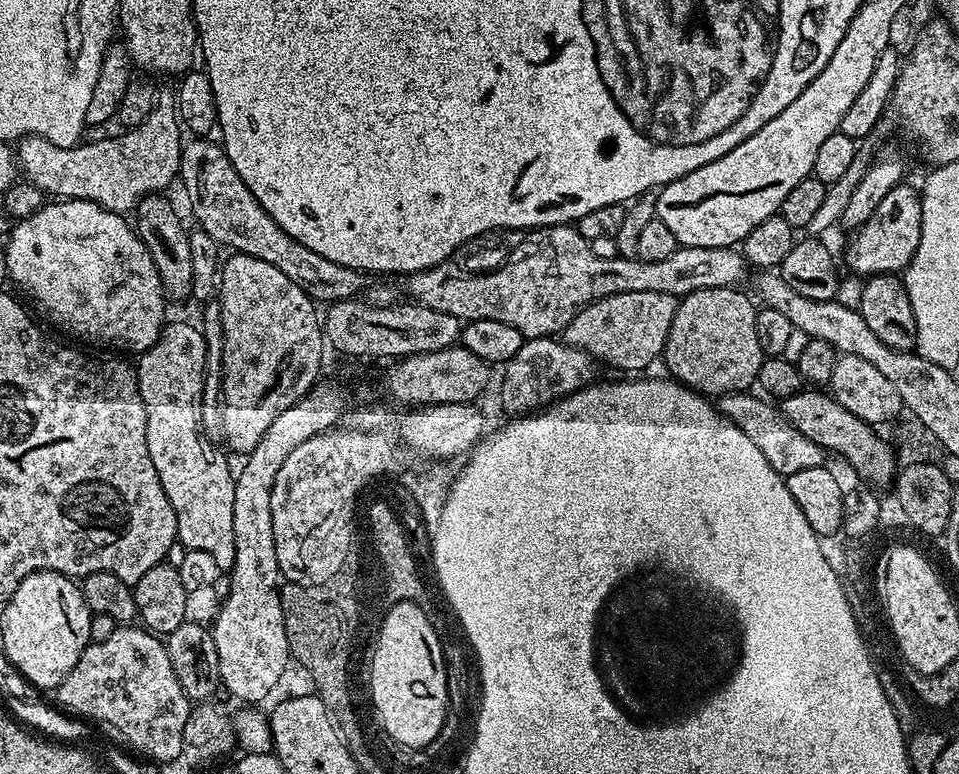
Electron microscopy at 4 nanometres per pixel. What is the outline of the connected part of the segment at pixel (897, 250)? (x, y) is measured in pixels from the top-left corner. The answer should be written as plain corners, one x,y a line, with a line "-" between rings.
902,182
882,202
878,202
878,210
870,214
867,222
855,229
852,249
845,254
844,260
860,275
887,276
903,273
914,258
914,250
918,250
918,242
922,238
922,206
920,192
912,189
908,182

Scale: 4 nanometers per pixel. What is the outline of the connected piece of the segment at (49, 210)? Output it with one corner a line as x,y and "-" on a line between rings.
60,198
45,203
36,213
11,229
7,237
8,253
3,253
2,259
6,262
7,279
13,280
40,307
41,314
54,327
73,336
68,338
73,341
89,340
92,344
109,344
120,354
142,354
155,346
160,331
164,329
166,293
158,266
154,266
154,258
150,258
150,250
146,250
135,227
124,220
127,219
121,213
106,210
89,200

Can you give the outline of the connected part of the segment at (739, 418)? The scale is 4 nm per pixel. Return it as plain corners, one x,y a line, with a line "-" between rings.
751,391
731,392
719,397
718,407
725,418
734,422
734,426
738,426
738,430
742,430
742,434
746,434
746,438
750,438
750,442
754,442
758,450
762,450
766,462
774,466
778,475
787,478
797,470
810,470
810,466
821,466
825,463
824,449
810,442
810,438
806,438
802,430
794,430
794,426
790,426
790,422
775,403
759,395
756,395
757,397
752,395

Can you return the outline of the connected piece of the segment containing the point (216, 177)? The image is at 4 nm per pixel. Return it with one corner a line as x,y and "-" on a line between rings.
192,138
189,141
180,149
178,180
184,183
192,216
200,223
197,224
199,231
210,234
210,238
214,238
225,249
232,248
228,250
233,253
262,258
262,262
278,266
278,270
282,270
290,282
302,286
310,299
325,305
353,299
365,291
365,273
350,266
338,266
338,262
330,262
330,258
322,258
322,254
306,250
302,242
290,238
290,234
286,234
286,230
282,230
282,226
278,226
278,222
274,222
274,218
262,210
258,198
250,194
246,182
242,182
238,170
234,170
230,158
215,139

